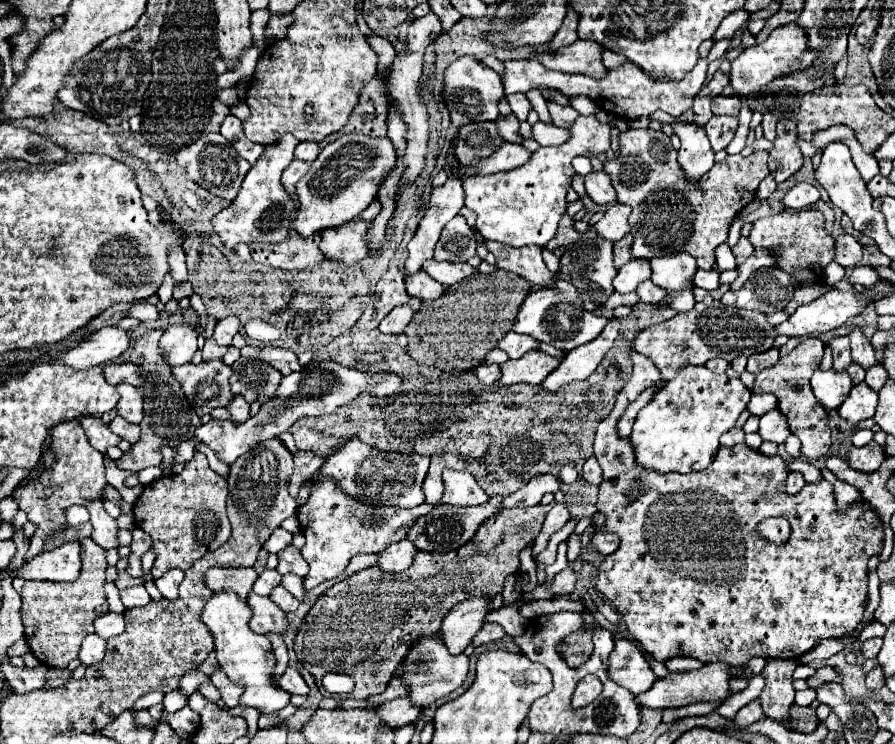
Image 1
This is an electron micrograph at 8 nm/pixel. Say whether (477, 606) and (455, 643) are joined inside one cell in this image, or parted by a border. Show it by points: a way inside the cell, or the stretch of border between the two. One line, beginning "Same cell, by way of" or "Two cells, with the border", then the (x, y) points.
Same cell, by way of (479, 615)

